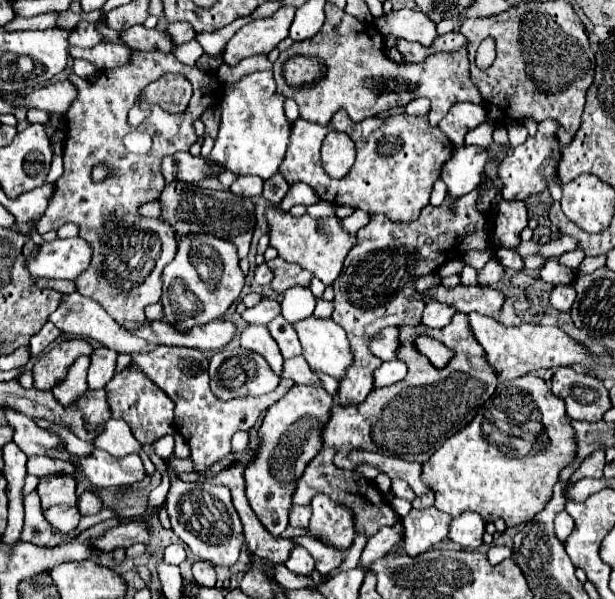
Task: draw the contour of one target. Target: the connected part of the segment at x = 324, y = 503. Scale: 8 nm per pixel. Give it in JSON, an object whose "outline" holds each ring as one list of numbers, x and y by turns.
{"outline":[[325,494,313,498,311,510,313,516,309,524,309,534,339,552,347,552,355,538,351,510,337,506]]}

